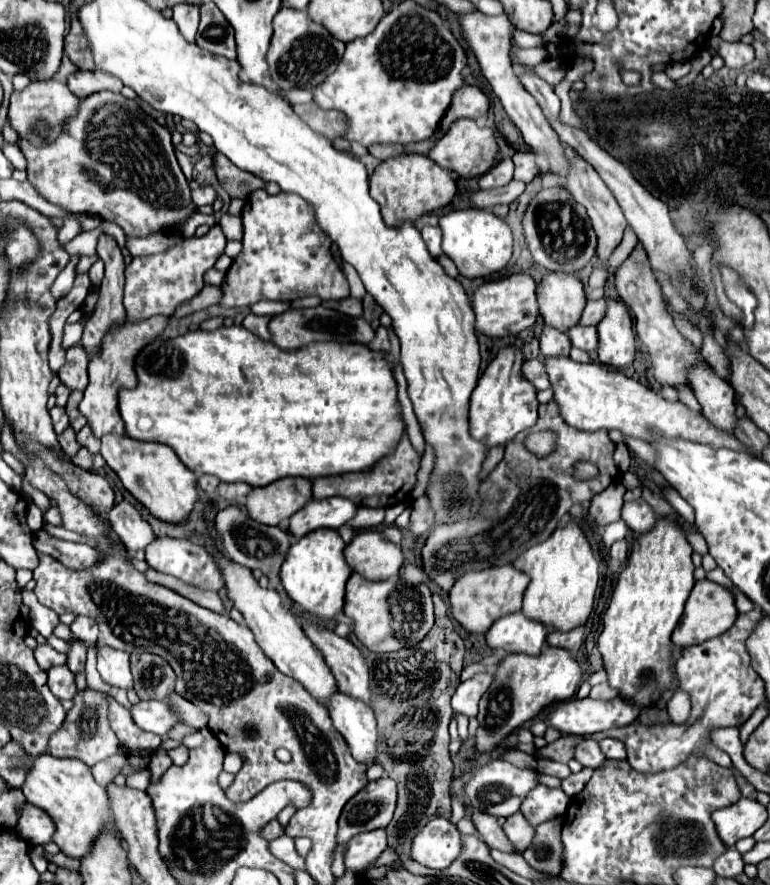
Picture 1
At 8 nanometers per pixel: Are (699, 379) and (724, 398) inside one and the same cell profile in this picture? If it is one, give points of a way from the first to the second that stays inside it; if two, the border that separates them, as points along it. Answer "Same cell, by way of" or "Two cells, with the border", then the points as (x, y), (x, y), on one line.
Same cell, by way of (709, 392), (723, 401)

